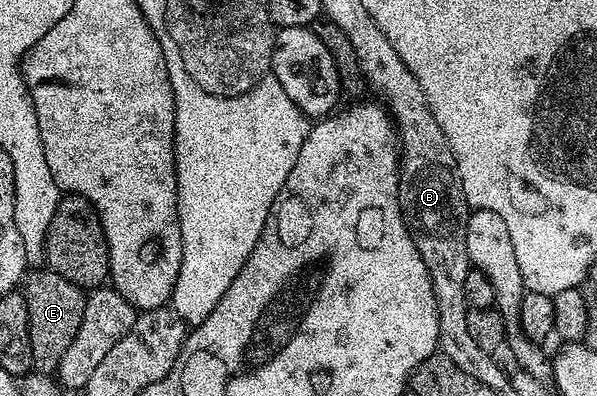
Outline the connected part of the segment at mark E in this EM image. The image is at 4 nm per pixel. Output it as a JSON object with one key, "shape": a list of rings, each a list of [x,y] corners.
{"shape":[[[42,267],[32,273],[33,270],[24,278],[23,292],[27,299],[33,369],[38,373],[53,375],[57,372],[57,364],[63,359],[63,351],[71,347],[71,341],[79,331],[79,323],[83,323],[86,294],[54,269]]]}

